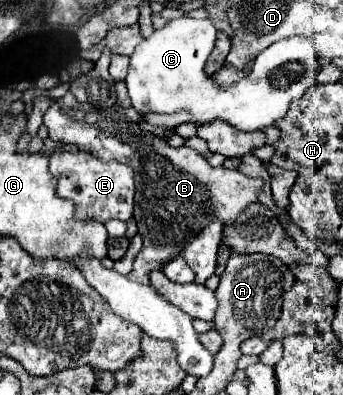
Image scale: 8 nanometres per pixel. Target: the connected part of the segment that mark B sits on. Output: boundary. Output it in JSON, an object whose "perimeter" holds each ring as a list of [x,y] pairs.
{"perimeter":[[[66,93],[60,101],[50,103],[44,123],[50,129],[52,141],[62,141],[76,145],[78,149],[92,151],[102,161],[120,161],[140,169],[134,219],[144,245],[136,255],[129,277],[141,284],[149,283],[148,273],[152,269],[160,269],[166,259],[180,255],[184,247],[210,223],[210,217],[218,217],[224,225],[230,225],[238,213],[246,209],[246,205],[258,201],[256,195],[262,187],[260,179],[250,179],[240,171],[230,171],[224,167],[210,167],[194,149],[174,149],[166,141],[158,141],[152,133],[140,129],[138,123],[126,121],[126,117],[116,109],[98,109],[90,103],[80,103],[72,93]]]}

